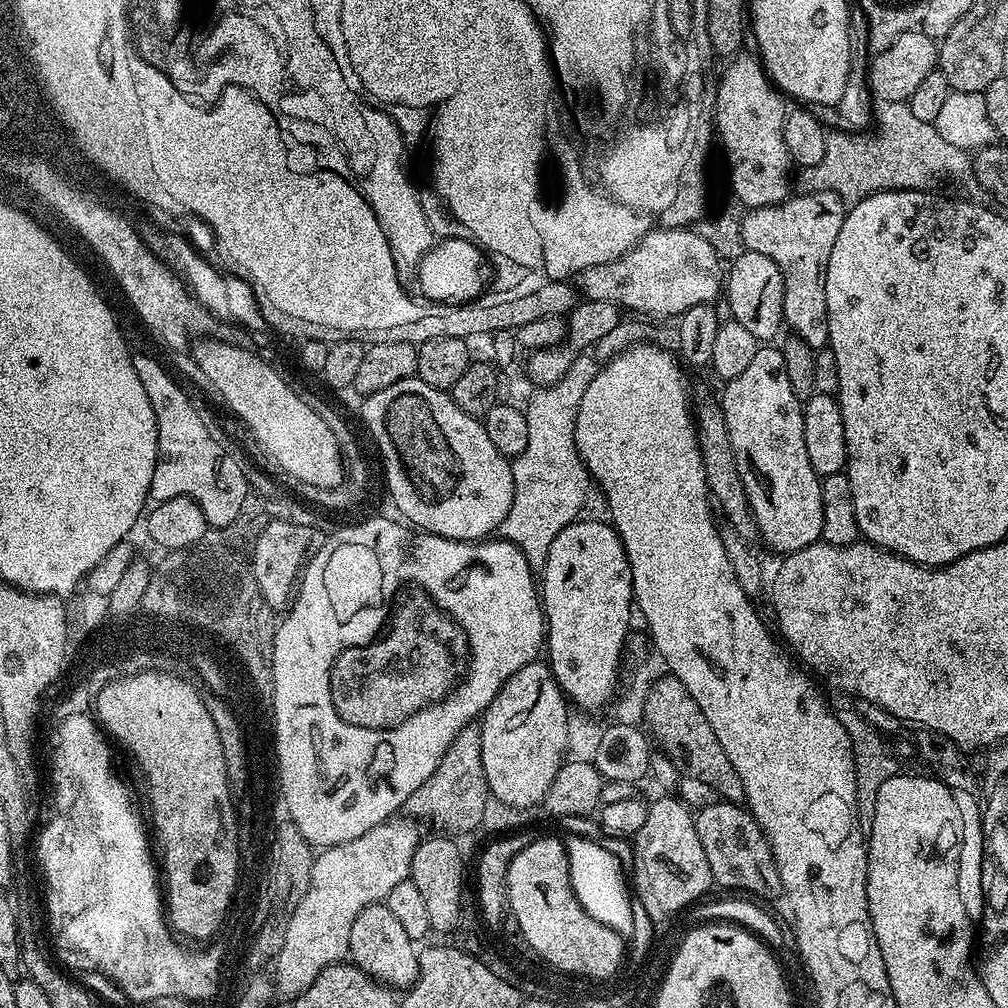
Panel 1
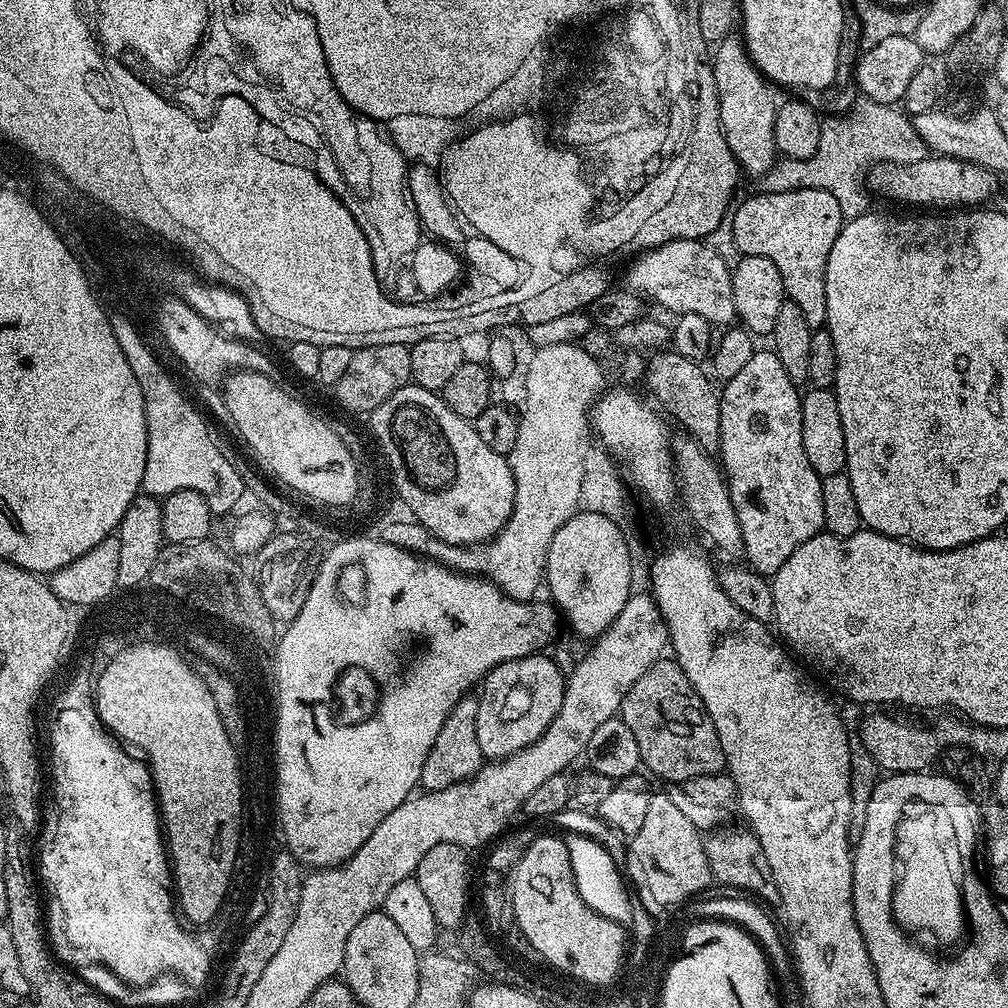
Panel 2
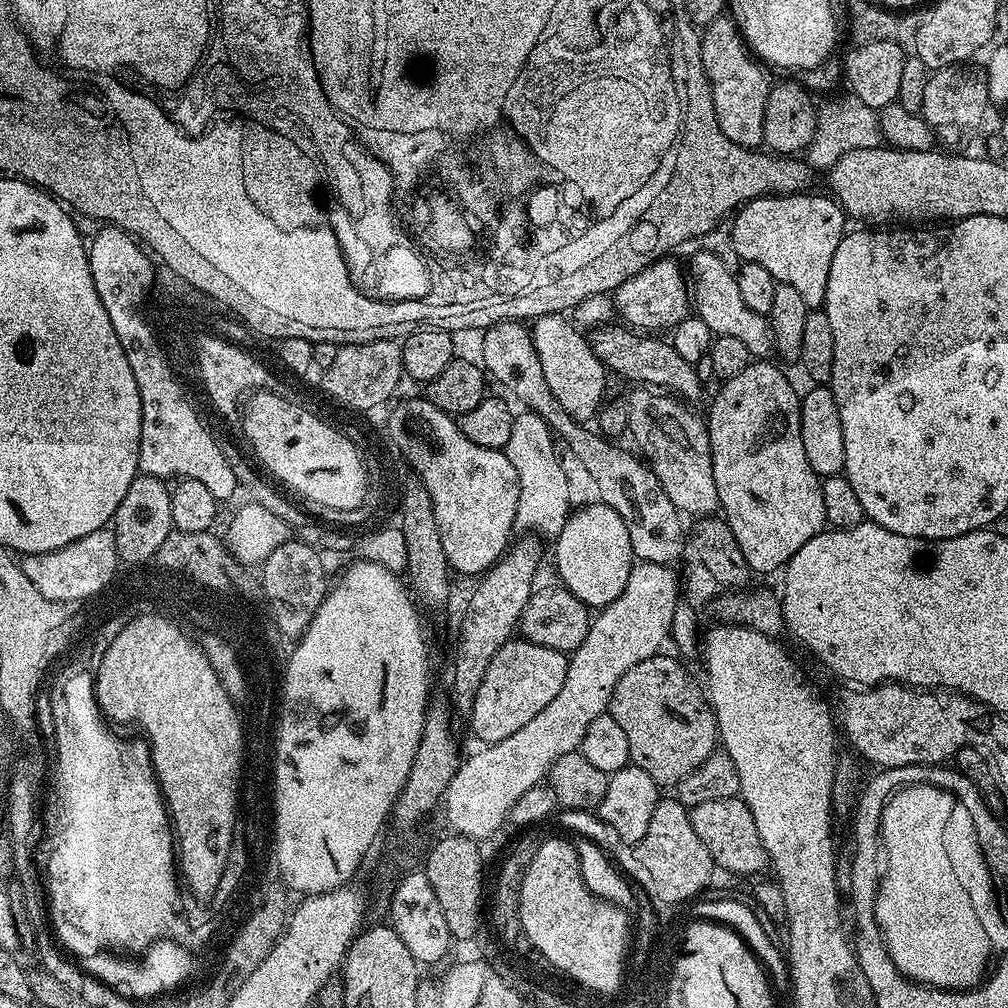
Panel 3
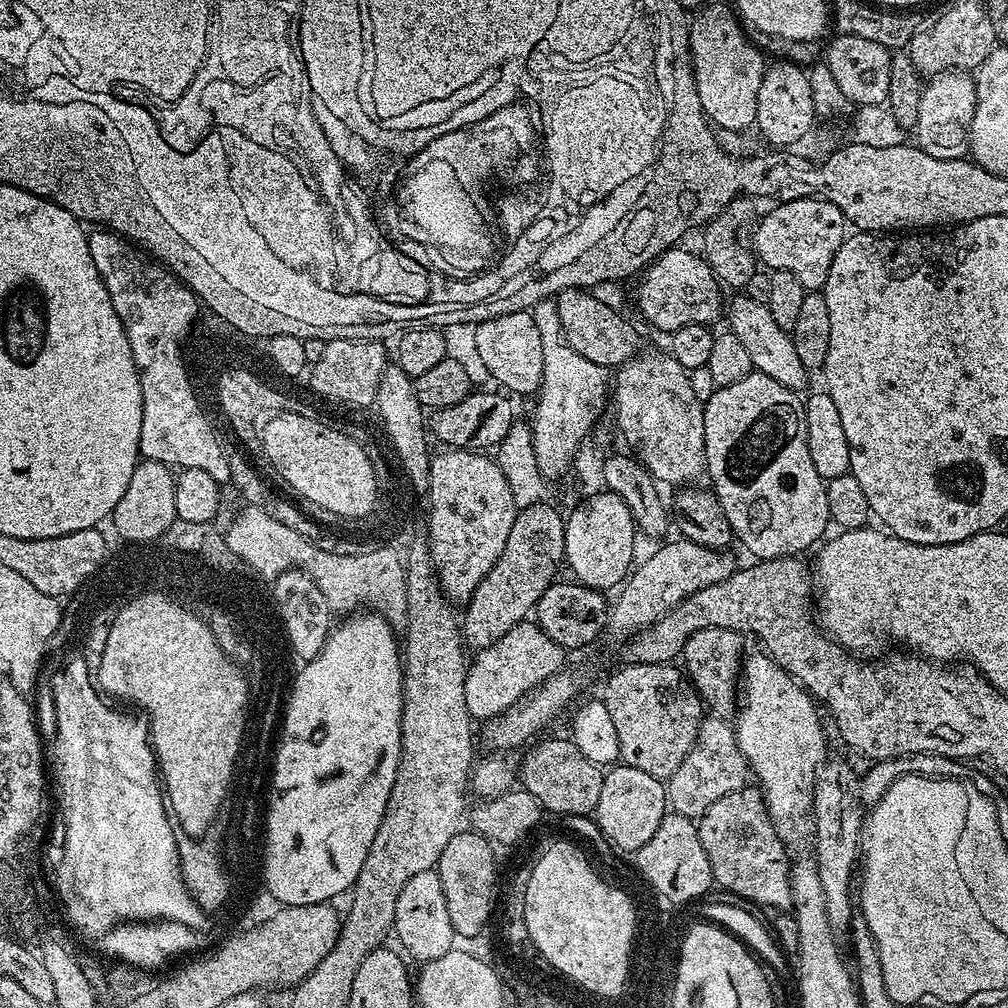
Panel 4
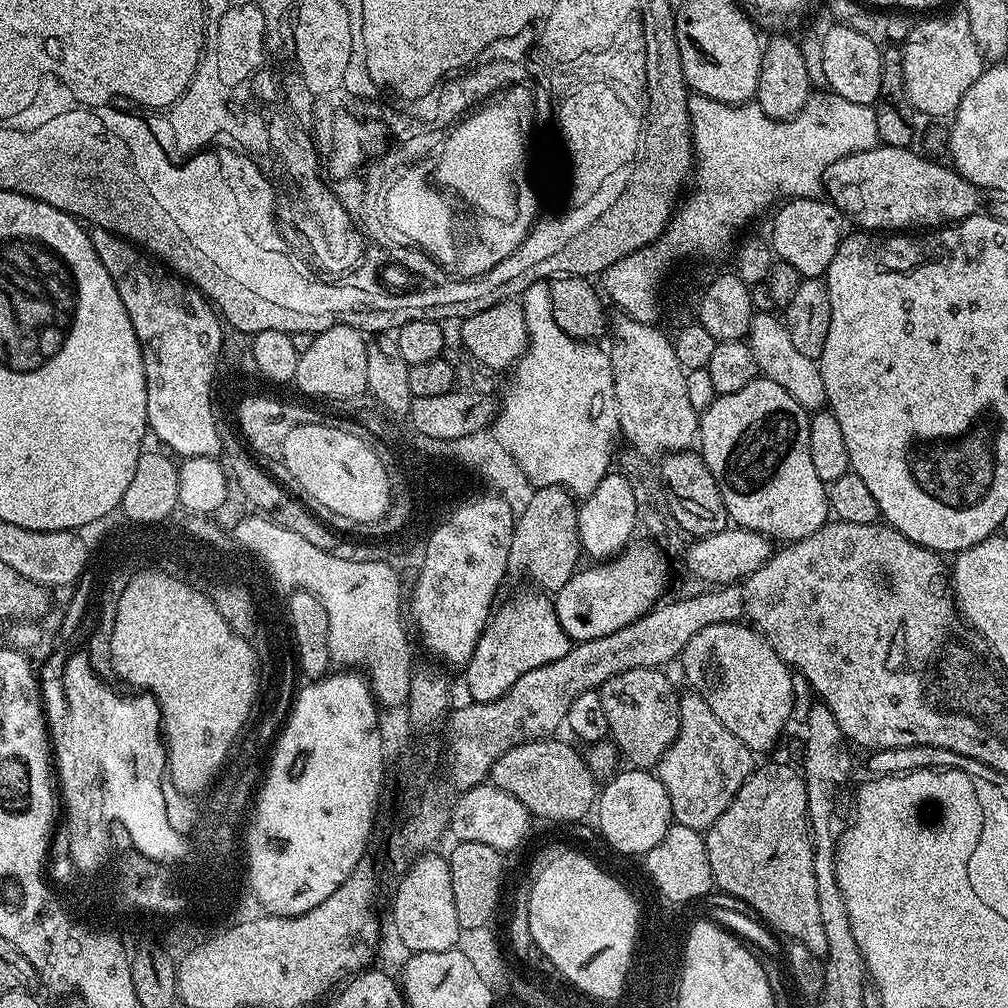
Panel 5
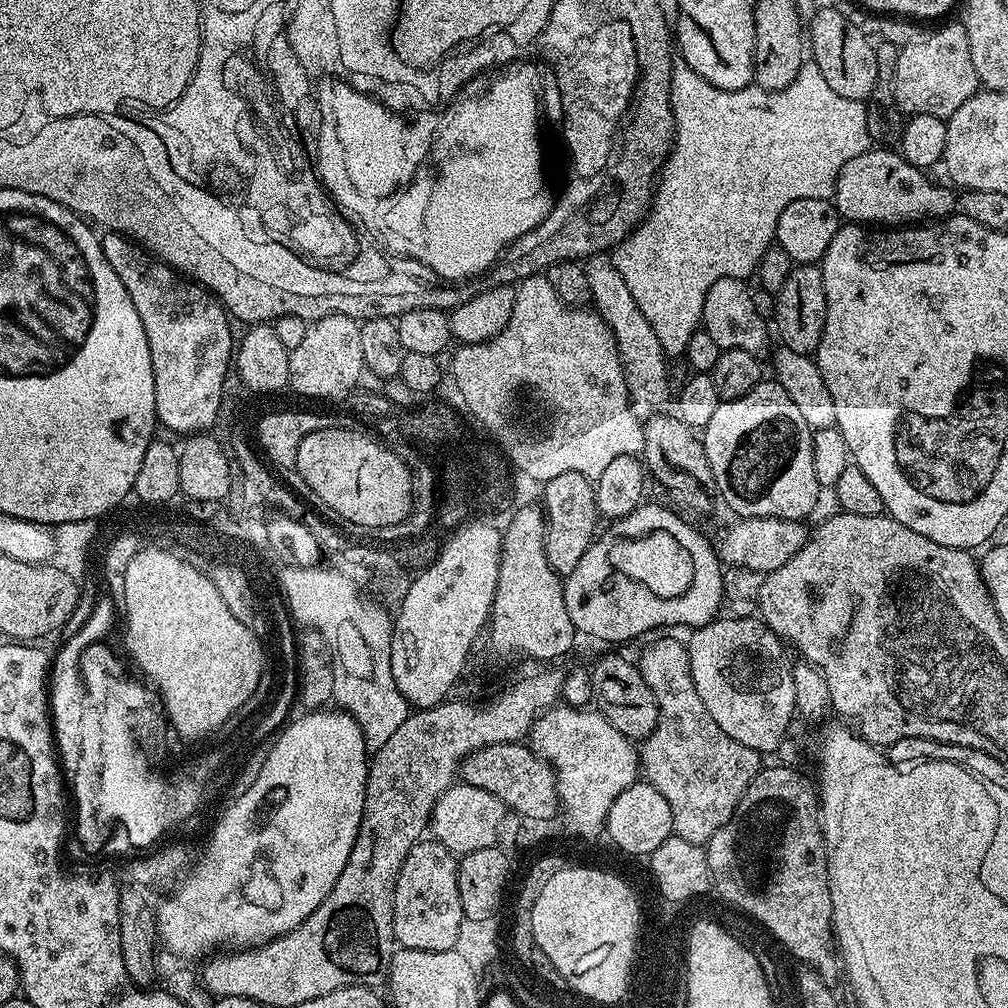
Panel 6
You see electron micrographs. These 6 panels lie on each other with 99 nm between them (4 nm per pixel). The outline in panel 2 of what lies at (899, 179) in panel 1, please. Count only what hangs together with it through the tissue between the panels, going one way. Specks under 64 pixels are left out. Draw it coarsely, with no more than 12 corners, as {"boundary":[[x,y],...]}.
{"boundary":[[860,98],[821,119],[818,150],[777,159],[766,192],[869,211],[866,174],[929,155],[907,112]]}

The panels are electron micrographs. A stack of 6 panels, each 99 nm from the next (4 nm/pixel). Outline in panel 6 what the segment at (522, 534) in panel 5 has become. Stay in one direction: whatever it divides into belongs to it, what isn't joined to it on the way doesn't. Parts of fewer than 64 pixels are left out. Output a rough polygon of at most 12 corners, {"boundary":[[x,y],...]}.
{"boundary":[[546,482],[546,558],[562,578],[598,535],[596,485]]}

